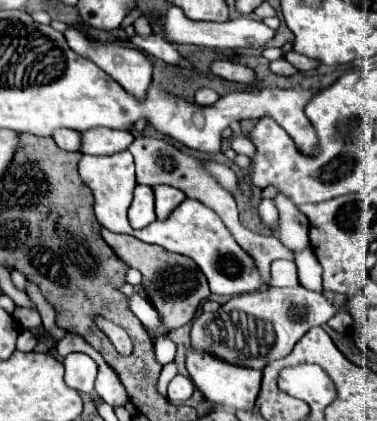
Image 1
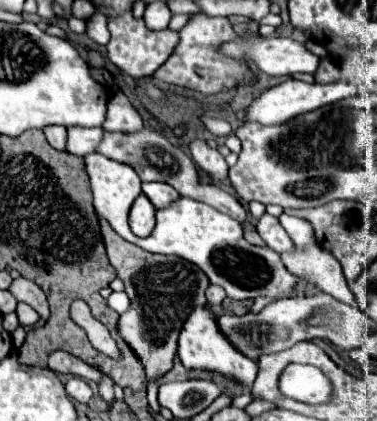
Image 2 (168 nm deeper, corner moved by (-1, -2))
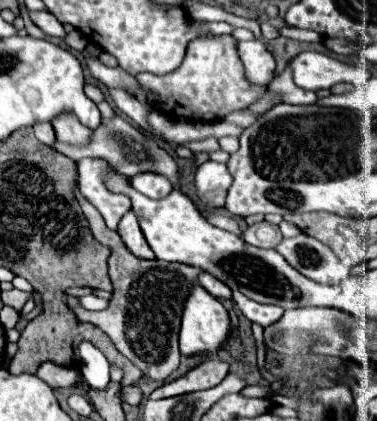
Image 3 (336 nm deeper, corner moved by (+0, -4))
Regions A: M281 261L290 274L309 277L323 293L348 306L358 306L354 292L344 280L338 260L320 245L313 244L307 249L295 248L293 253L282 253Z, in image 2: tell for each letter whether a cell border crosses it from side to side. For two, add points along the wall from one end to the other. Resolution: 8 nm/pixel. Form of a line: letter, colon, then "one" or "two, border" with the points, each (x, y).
A: one

